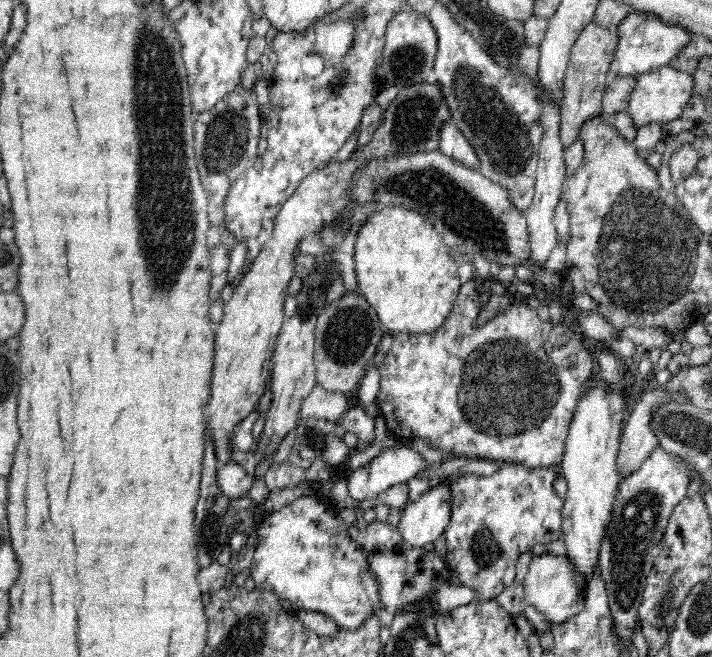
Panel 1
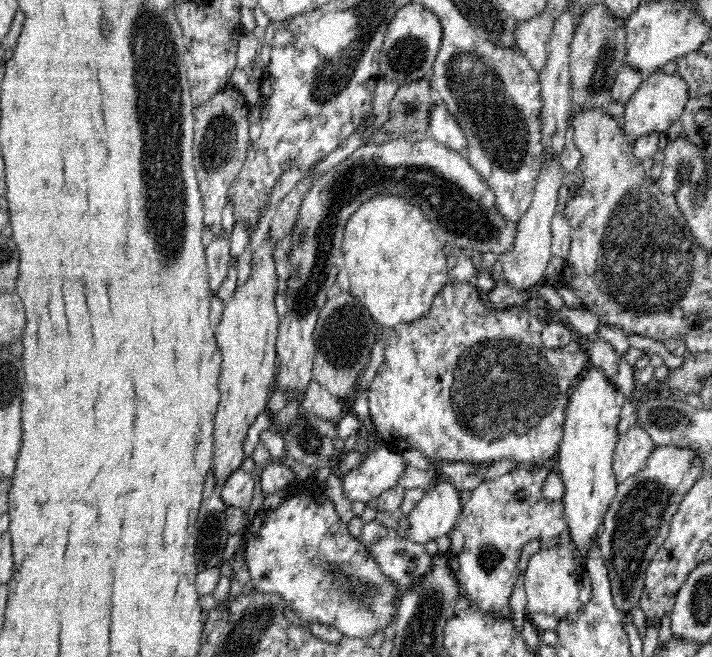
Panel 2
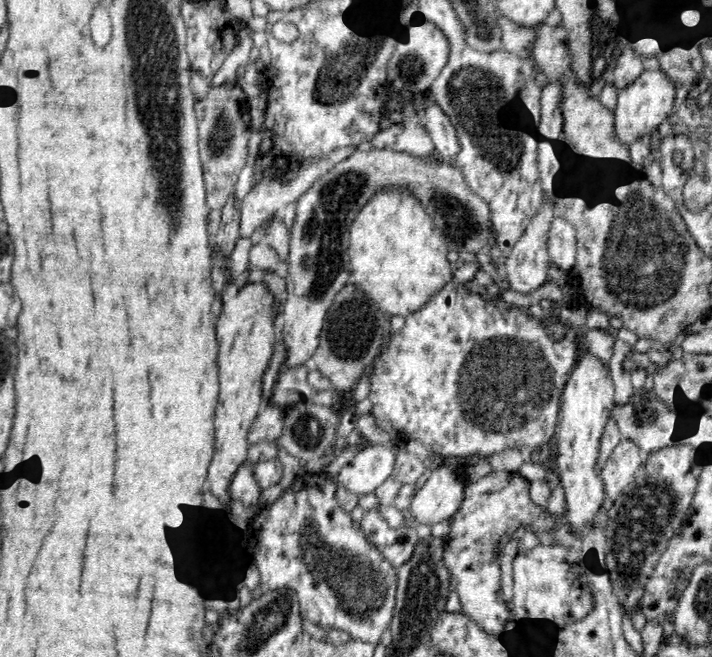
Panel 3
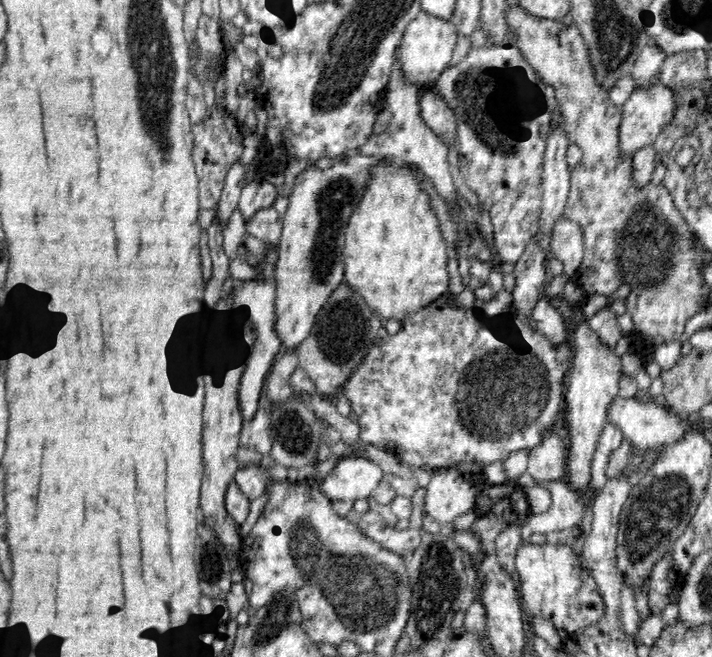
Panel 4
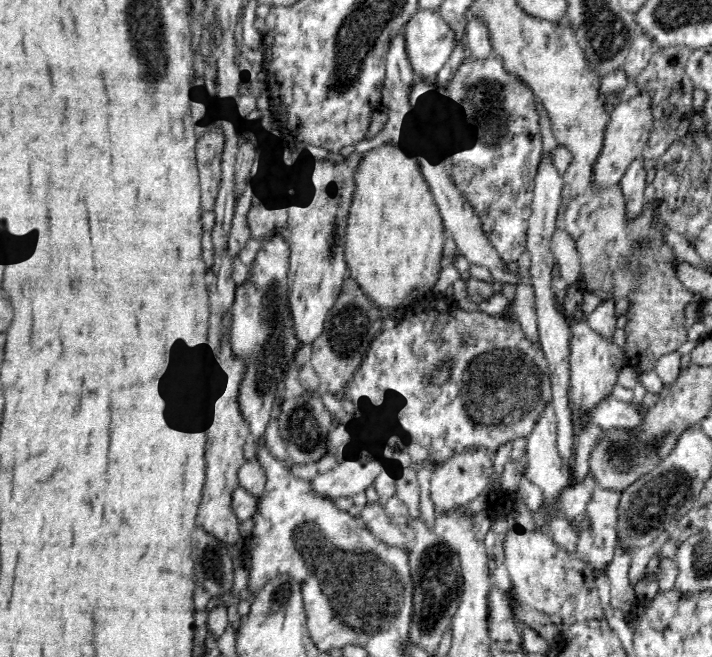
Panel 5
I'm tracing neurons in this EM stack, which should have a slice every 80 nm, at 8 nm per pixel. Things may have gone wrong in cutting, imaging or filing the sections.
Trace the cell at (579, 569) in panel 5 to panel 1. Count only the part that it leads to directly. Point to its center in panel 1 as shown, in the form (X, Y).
(553, 586)

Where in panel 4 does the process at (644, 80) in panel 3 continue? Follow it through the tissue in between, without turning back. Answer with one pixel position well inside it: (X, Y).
(646, 113)

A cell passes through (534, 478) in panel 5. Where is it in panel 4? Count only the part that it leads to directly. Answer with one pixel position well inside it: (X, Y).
(548, 462)

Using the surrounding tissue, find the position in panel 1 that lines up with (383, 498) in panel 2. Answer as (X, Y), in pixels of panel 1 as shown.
(383, 494)

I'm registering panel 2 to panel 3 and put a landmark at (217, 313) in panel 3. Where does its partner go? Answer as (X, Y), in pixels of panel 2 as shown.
(215, 322)

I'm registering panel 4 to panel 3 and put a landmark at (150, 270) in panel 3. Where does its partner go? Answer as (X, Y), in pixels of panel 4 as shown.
(144, 271)

